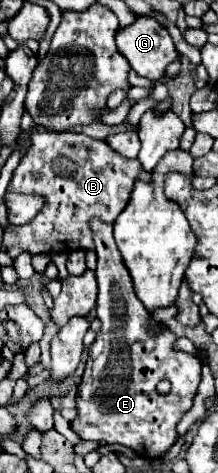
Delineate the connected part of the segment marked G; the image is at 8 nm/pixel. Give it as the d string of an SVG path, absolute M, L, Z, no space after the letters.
M137 16L137 20L129 26L123 26L117 30L115 34L115 42L117 42L117 48L119 52L127 58L127 62L131 64L131 68L143 76L143 78L149 78L151 82L159 80L167 68L169 62L177 60L179 58L179 52L167 32L165 26L161 26L155 18L151 16Z

